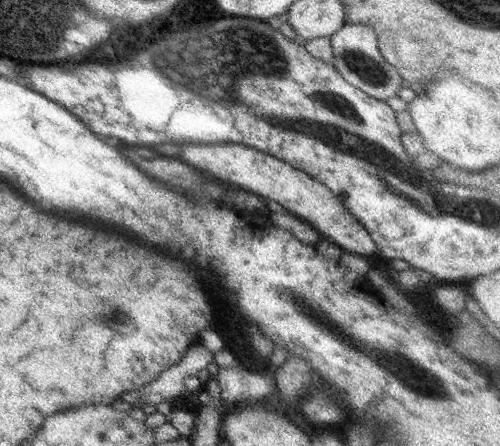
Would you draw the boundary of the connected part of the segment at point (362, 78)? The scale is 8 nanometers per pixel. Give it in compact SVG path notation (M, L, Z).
M363 23L345 24L330 36L330 45L334 56L332 63L349 84L380 101L397 96L402 87L401 75L380 53L378 36L373 28Z

